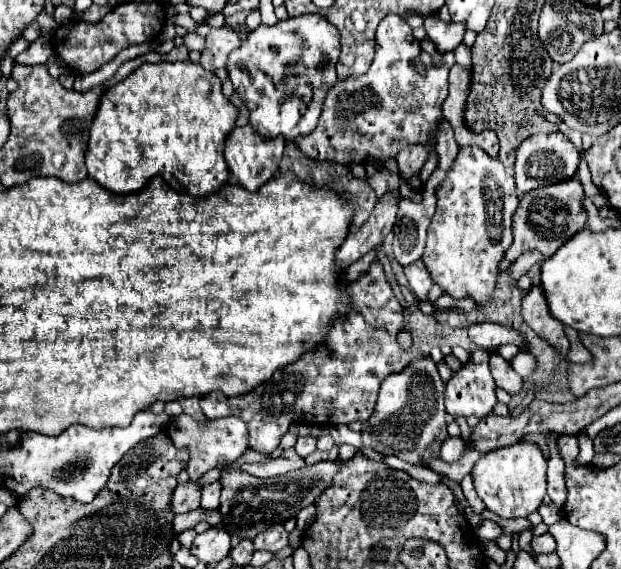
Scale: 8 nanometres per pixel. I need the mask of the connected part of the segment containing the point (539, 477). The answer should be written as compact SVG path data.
M518 441L510 447L500 447L486 453L472 469L478 497L486 503L486 509L500 517L528 517L542 505L546 495L546 457L536 443Z

